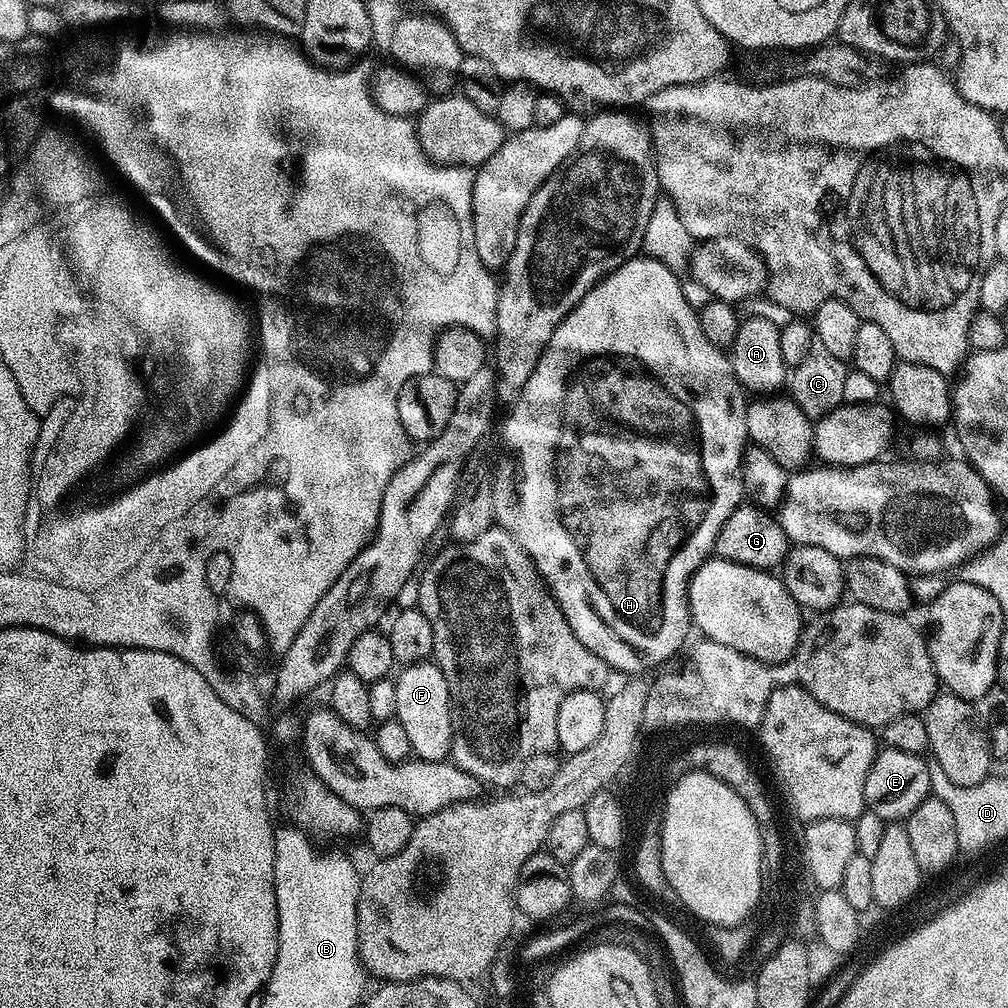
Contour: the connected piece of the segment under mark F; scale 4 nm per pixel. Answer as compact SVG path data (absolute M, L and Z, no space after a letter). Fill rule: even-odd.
M431 659L399 669L395 677L398 690L396 719L410 737L413 753L422 760L442 760L452 750L452 699L442 670Z

